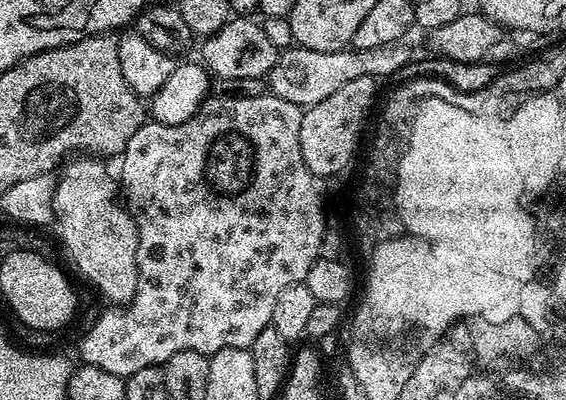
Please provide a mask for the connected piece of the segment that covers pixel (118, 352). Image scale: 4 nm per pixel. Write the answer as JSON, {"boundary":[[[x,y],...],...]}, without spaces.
{"boundary":[[[272,93],[265,95],[221,95],[218,99],[208,97],[203,100],[203,105],[199,109],[199,113],[189,121],[185,121],[181,125],[161,125],[154,121],[145,121],[141,125],[141,129],[137,129],[137,133],[133,133],[133,138],[129,140],[129,145],[123,150],[121,162],[123,162],[123,179],[121,175],[121,187],[125,192],[125,203],[132,215],[135,216],[135,224],[139,230],[139,244],[137,245],[137,269],[139,276],[137,277],[137,293],[131,298],[130,303],[126,305],[111,305],[99,315],[99,320],[88,329],[83,335],[83,340],[79,343],[79,355],[84,364],[96,367],[97,369],[105,369],[105,373],[113,373],[114,375],[129,376],[137,373],[140,369],[149,369],[157,367],[169,361],[169,357],[173,357],[173,353],[184,352],[185,350],[196,350],[205,356],[213,356],[221,349],[241,349],[242,347],[250,349],[253,341],[257,341],[257,333],[261,333],[261,329],[271,326],[271,318],[273,317],[273,308],[277,305],[277,297],[281,297],[281,289],[285,289],[289,285],[297,285],[306,280],[309,269],[315,264],[316,259],[320,258],[319,251],[322,248],[323,235],[326,234],[329,220],[323,212],[323,183],[324,180],[320,176],[315,175],[309,169],[309,165],[305,165],[305,157],[301,157],[301,117],[304,108],[299,107],[290,101],[282,100]]]}

